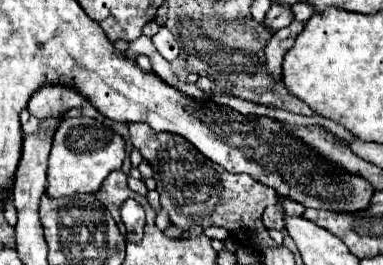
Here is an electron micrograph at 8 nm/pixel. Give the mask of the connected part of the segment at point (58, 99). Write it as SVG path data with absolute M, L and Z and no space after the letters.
M46 86L38 90L34 98L30 98L28 112L36 116L40 124L44 124L48 118L62 120L70 108L76 108L82 102L84 98L76 90L70 90L66 86Z

